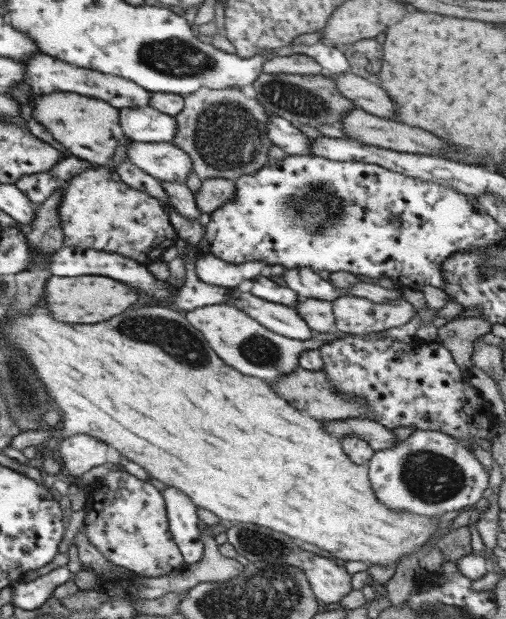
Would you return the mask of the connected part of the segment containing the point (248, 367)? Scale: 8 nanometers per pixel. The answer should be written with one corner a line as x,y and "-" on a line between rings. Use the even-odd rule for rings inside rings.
232,304
203,306
189,311
186,317
227,366
270,385
298,368
301,352
317,349
322,344
322,336
316,338
316,342
313,339
300,341
272,332

